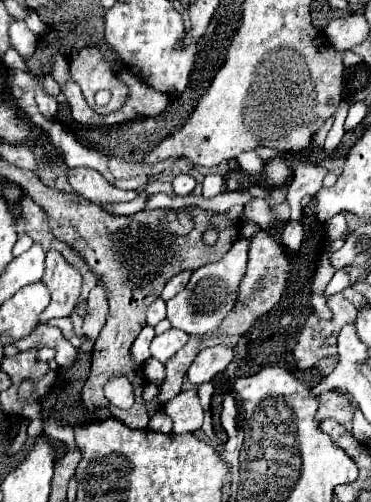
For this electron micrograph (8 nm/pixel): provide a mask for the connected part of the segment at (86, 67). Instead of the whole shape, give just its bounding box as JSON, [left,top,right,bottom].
[69,48,127,114]

